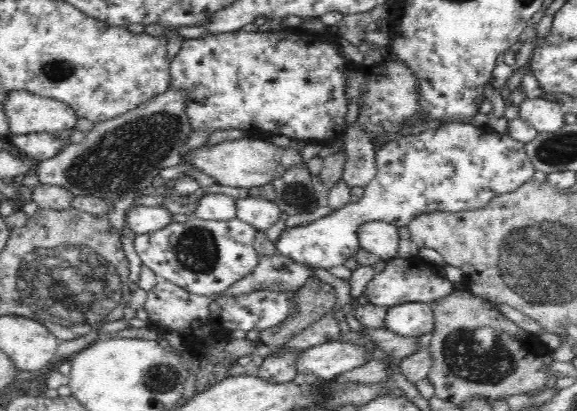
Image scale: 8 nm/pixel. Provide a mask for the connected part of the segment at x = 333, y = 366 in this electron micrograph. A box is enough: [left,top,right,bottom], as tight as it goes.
[296,339,371,380]

